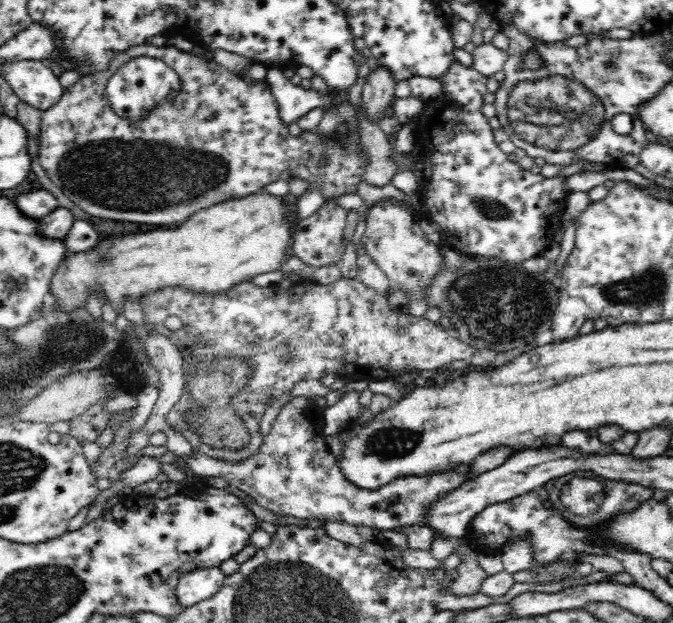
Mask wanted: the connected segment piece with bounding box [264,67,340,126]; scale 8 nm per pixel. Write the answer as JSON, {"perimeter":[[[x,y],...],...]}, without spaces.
{"perimeter":[[[277,67],[268,68],[264,81],[278,101],[279,115],[286,126],[308,110],[318,107],[330,109],[340,101],[340,96],[329,90],[320,92],[293,84]]]}

